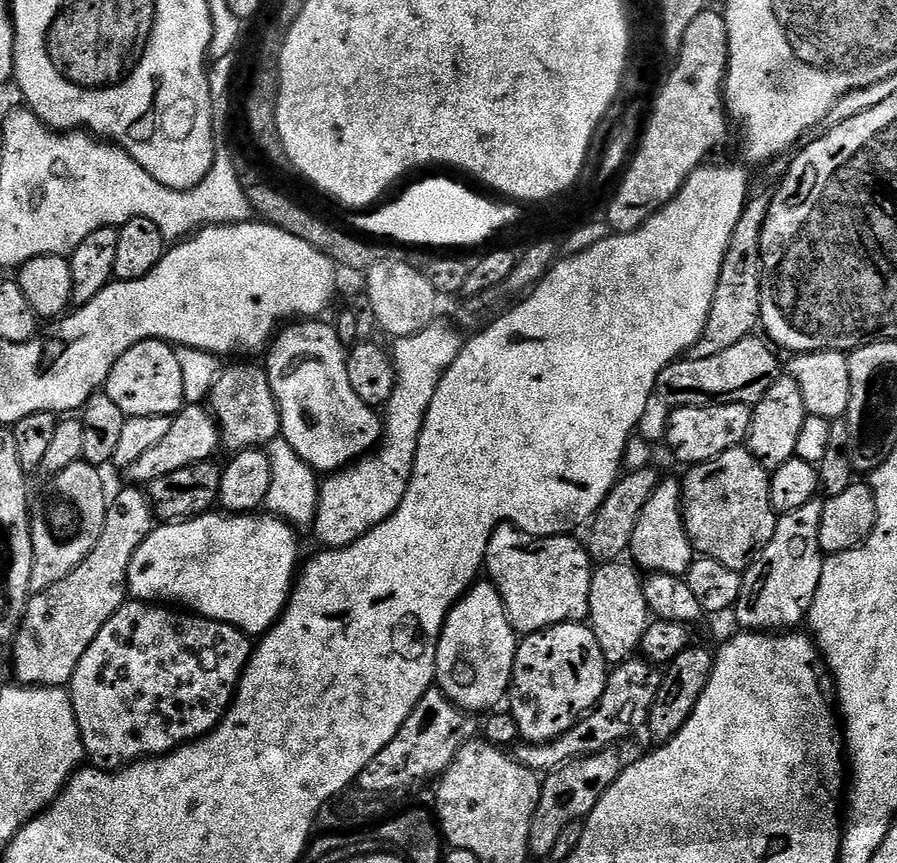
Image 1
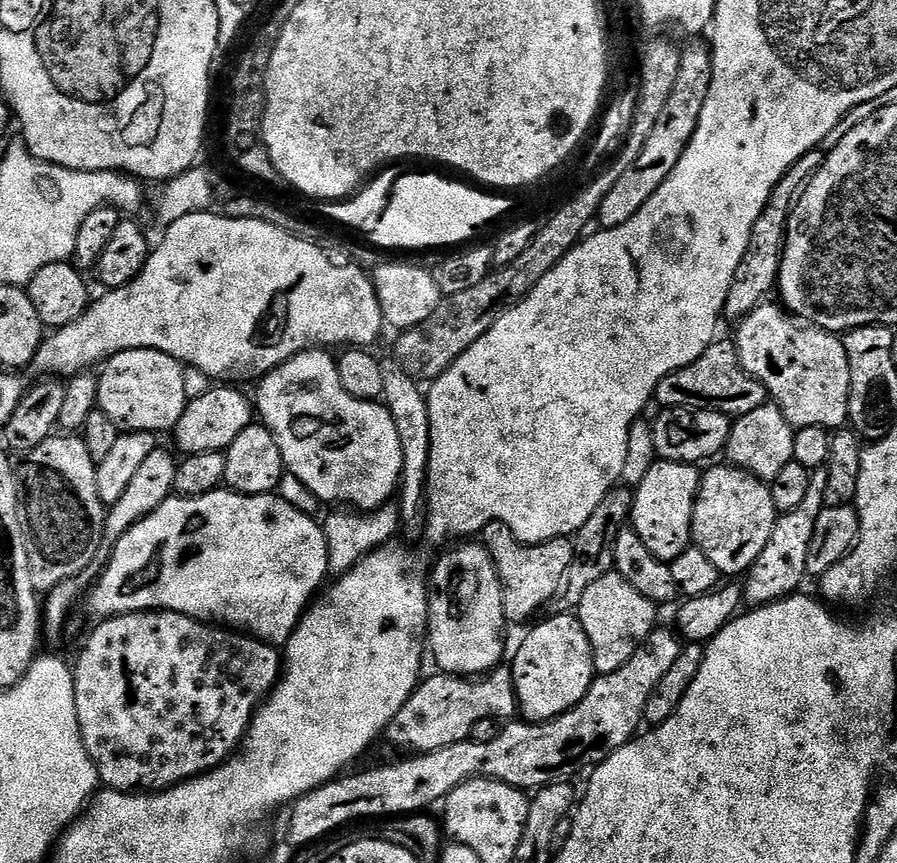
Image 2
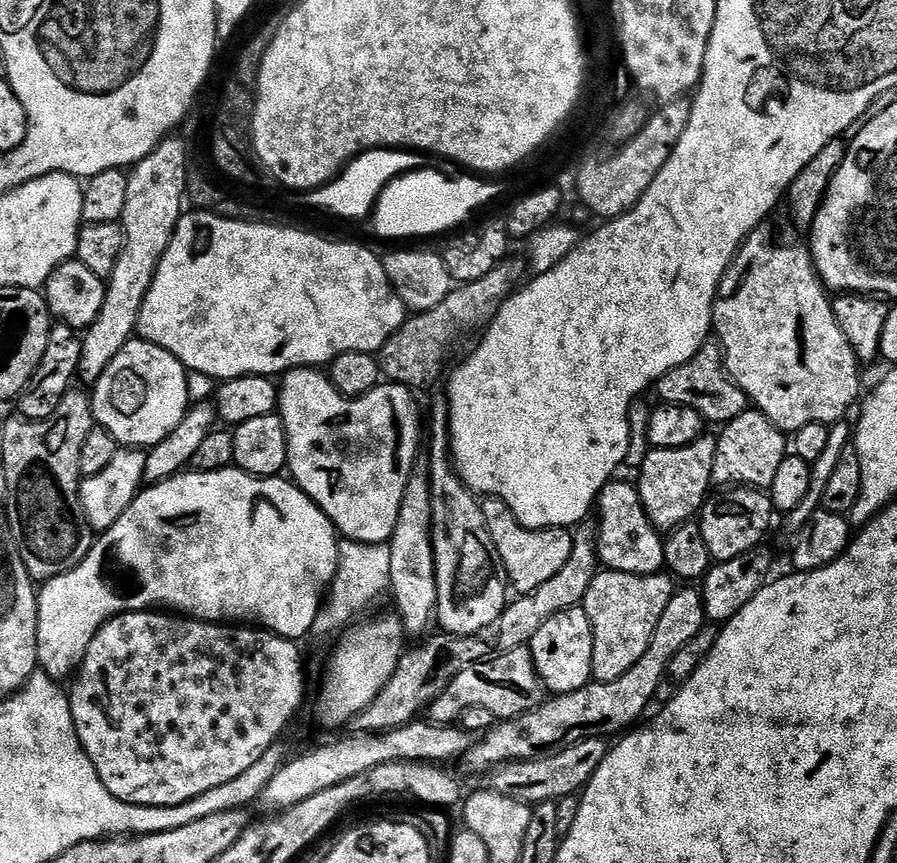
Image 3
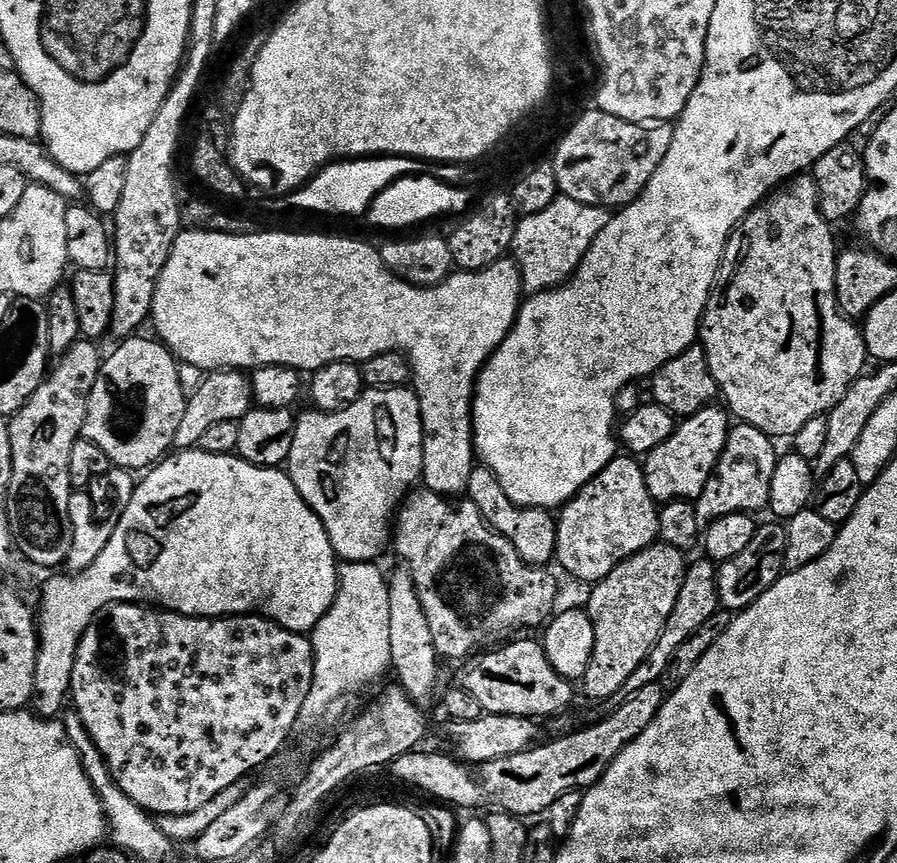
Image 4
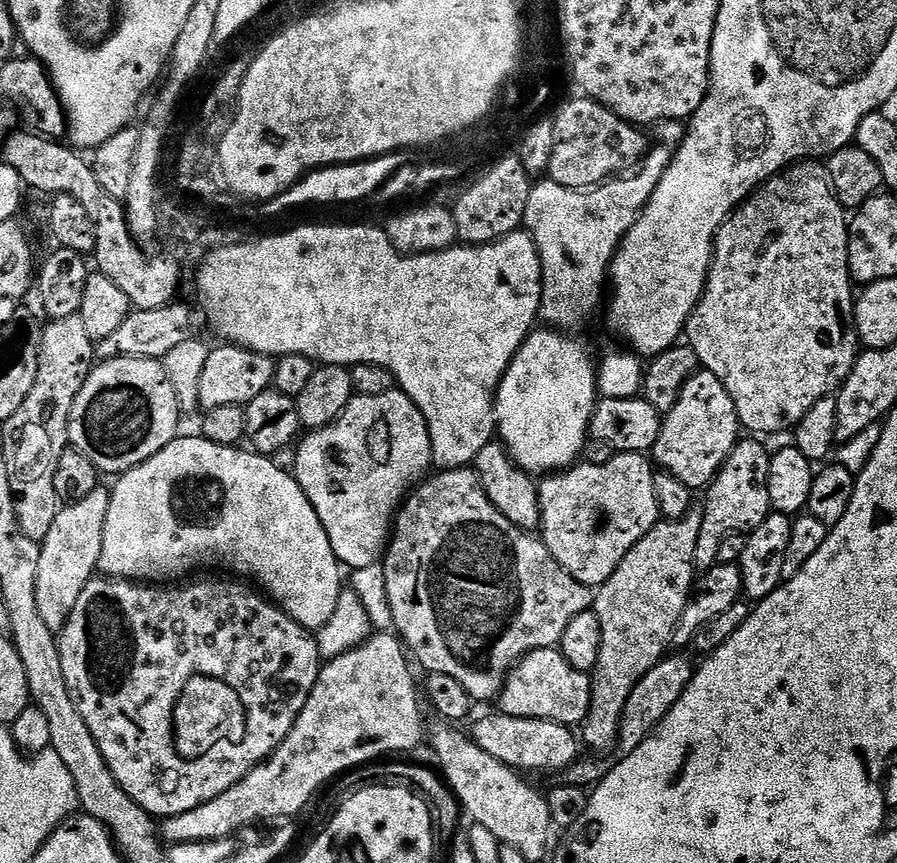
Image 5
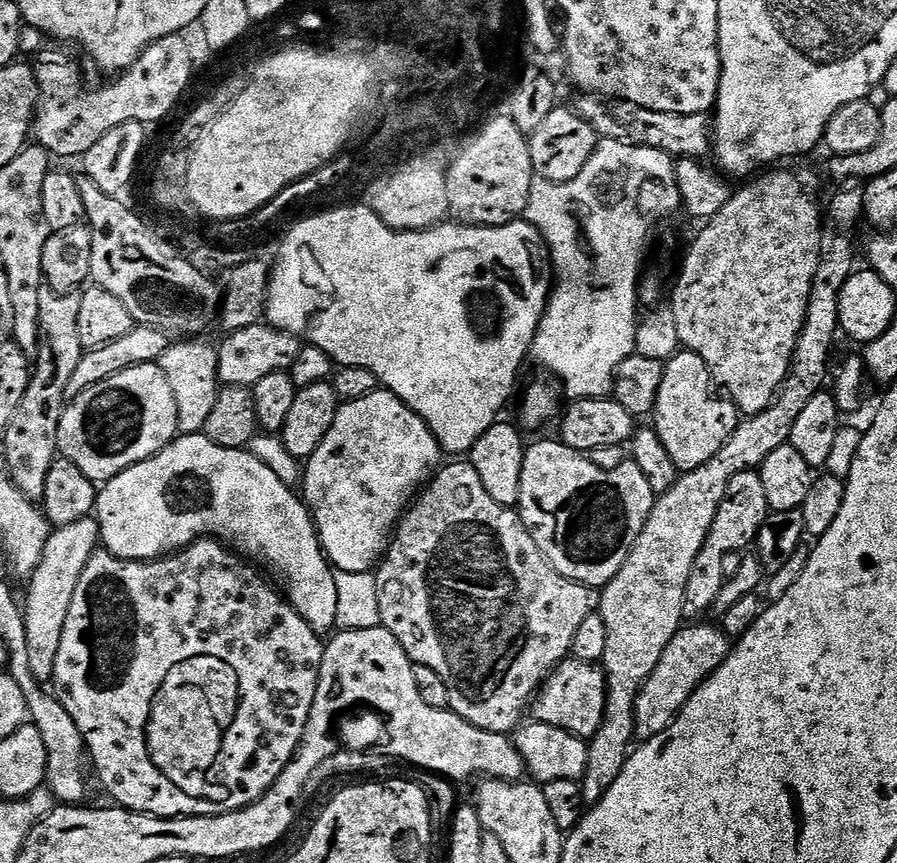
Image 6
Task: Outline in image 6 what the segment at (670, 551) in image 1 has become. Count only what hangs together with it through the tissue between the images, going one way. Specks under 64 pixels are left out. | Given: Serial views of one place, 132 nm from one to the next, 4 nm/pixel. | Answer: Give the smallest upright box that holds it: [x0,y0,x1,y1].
[654,350,741,474]

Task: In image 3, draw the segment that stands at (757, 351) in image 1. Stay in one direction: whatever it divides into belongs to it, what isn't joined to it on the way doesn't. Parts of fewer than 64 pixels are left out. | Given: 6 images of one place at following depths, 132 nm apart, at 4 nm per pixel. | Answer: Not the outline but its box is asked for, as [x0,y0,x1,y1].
[654,338,750,426]

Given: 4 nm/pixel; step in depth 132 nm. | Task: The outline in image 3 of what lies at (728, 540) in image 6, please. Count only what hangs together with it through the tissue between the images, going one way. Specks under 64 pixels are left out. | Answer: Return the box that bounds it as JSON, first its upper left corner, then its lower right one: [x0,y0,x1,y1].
[712,410,790,489]

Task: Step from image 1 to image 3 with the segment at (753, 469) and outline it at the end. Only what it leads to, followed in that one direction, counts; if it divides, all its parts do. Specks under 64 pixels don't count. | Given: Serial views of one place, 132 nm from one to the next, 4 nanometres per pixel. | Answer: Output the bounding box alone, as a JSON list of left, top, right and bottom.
[698,486,774,562]

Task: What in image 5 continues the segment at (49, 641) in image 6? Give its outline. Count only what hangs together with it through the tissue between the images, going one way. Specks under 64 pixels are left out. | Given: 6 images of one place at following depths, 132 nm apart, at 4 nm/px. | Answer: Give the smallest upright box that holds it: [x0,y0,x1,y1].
[36,486,111,634]

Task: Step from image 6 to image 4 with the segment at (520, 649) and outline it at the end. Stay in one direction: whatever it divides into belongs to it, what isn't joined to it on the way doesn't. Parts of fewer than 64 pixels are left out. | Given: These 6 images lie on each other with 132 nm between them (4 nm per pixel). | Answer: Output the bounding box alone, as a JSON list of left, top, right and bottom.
[394,490,557,661]

